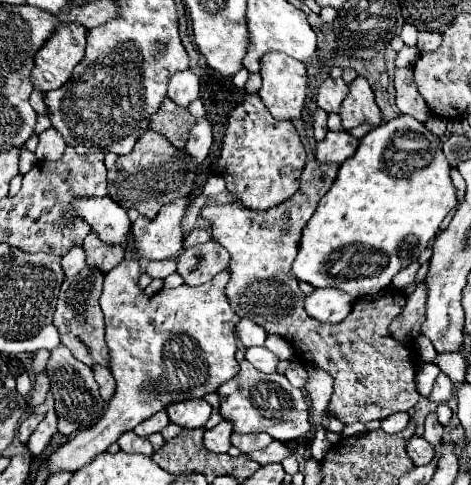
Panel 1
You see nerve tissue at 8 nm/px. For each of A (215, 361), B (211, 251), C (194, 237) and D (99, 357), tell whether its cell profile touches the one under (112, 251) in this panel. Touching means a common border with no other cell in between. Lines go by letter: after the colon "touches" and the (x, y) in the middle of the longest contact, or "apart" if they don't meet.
A: touches (114, 267)
B: apart
C: apart
D: touches (95, 267)

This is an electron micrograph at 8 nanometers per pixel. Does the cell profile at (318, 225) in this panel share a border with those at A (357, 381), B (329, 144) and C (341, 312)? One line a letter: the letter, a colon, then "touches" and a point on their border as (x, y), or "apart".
A: touches (306, 225)
B: touches (354, 152)
C: touches (337, 288)

